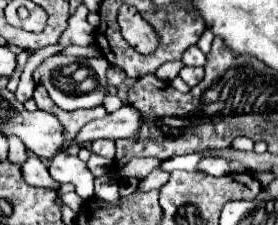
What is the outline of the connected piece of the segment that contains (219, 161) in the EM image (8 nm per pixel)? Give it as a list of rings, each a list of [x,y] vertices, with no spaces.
[[[203,158],[197,166],[199,172],[205,172],[205,174],[211,174],[211,176],[223,176],[223,174],[229,174],[229,162],[223,160],[223,158]]]

